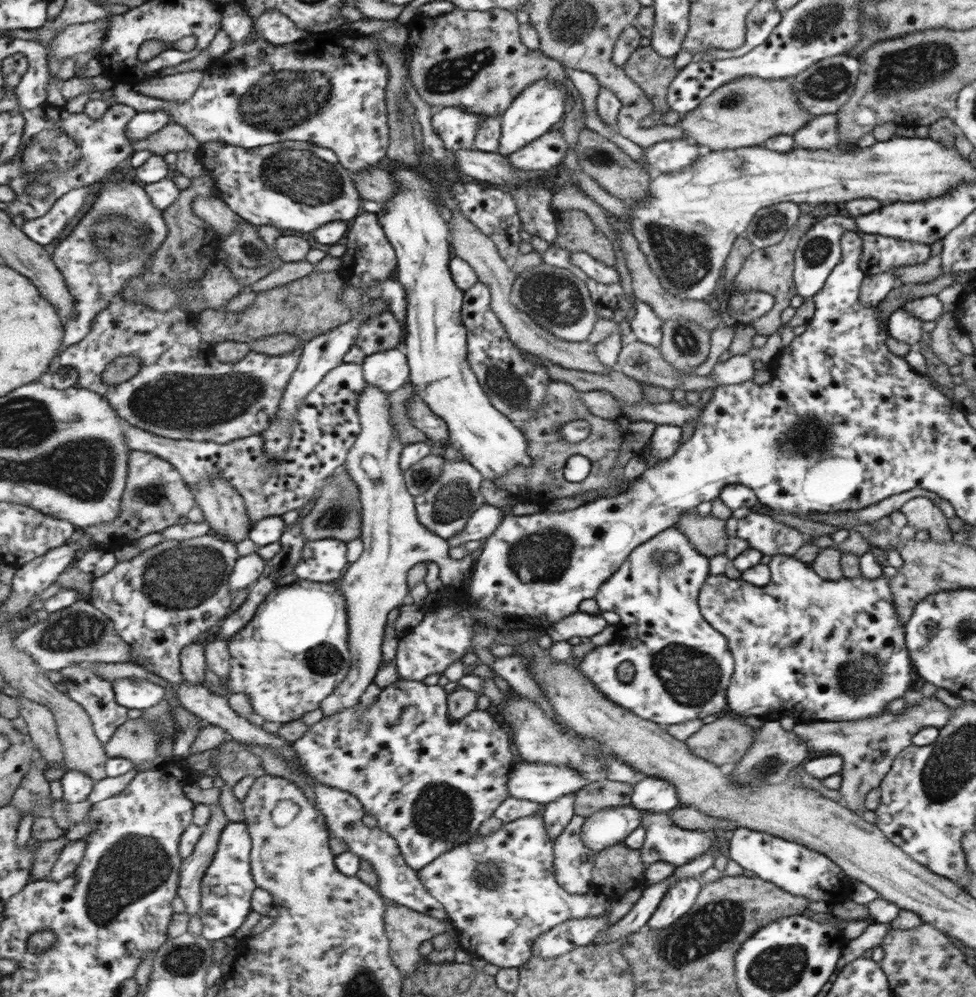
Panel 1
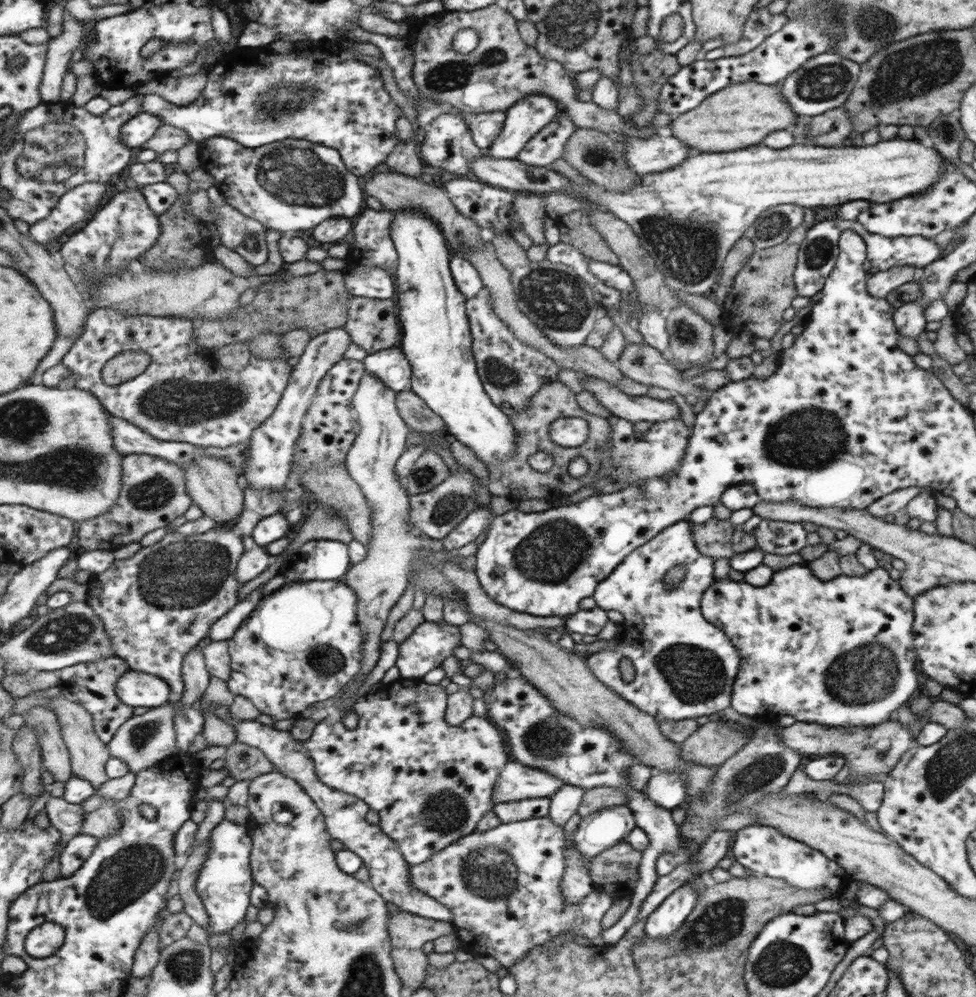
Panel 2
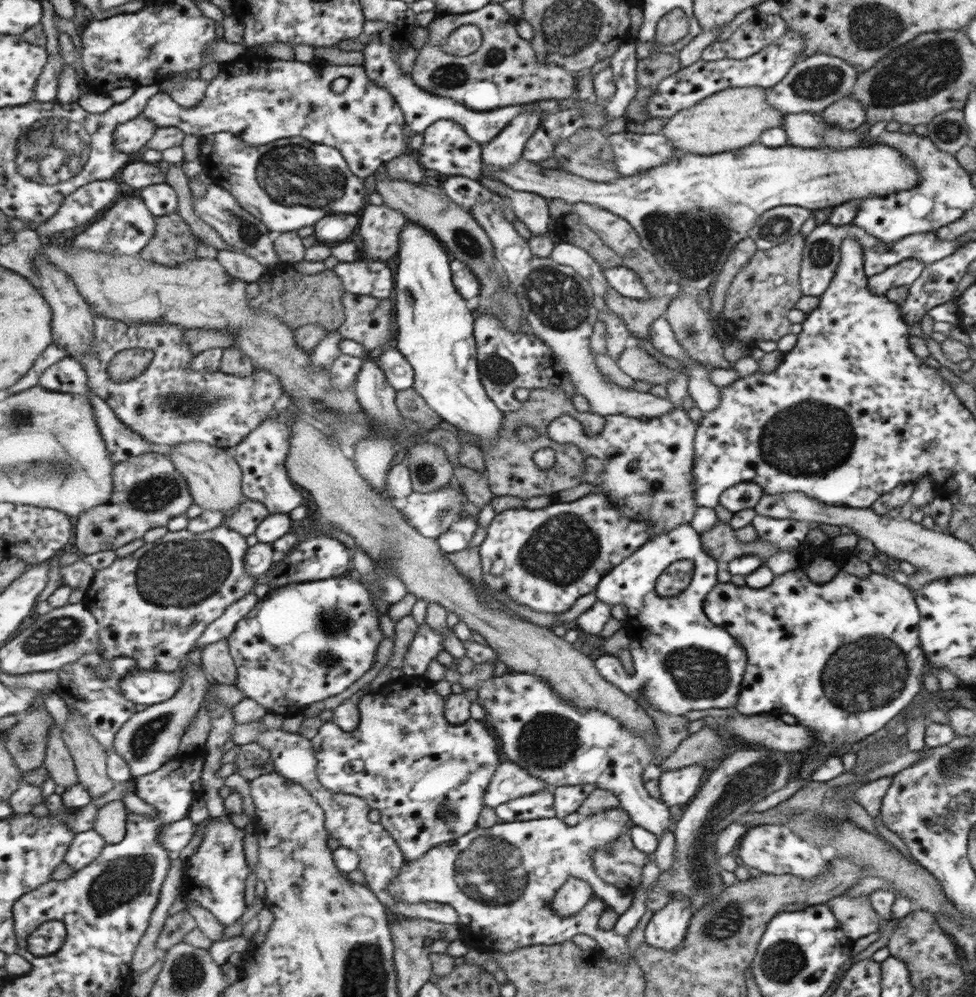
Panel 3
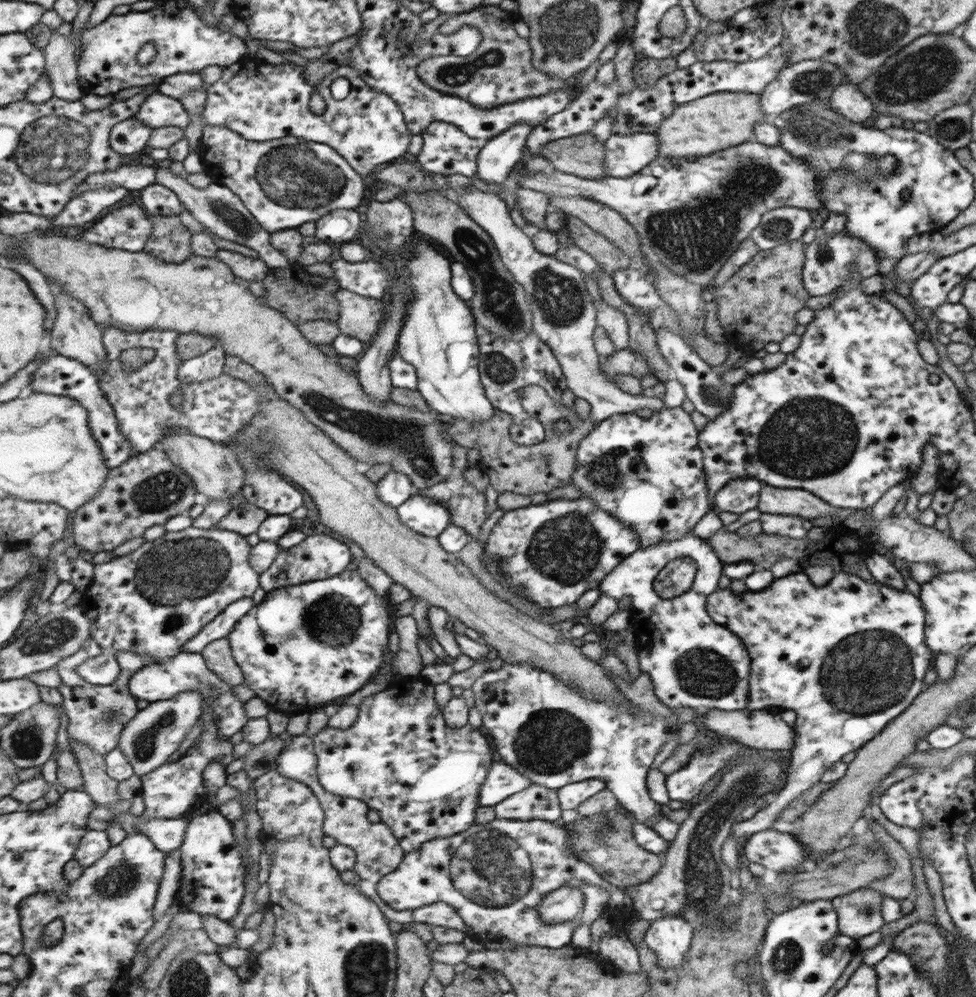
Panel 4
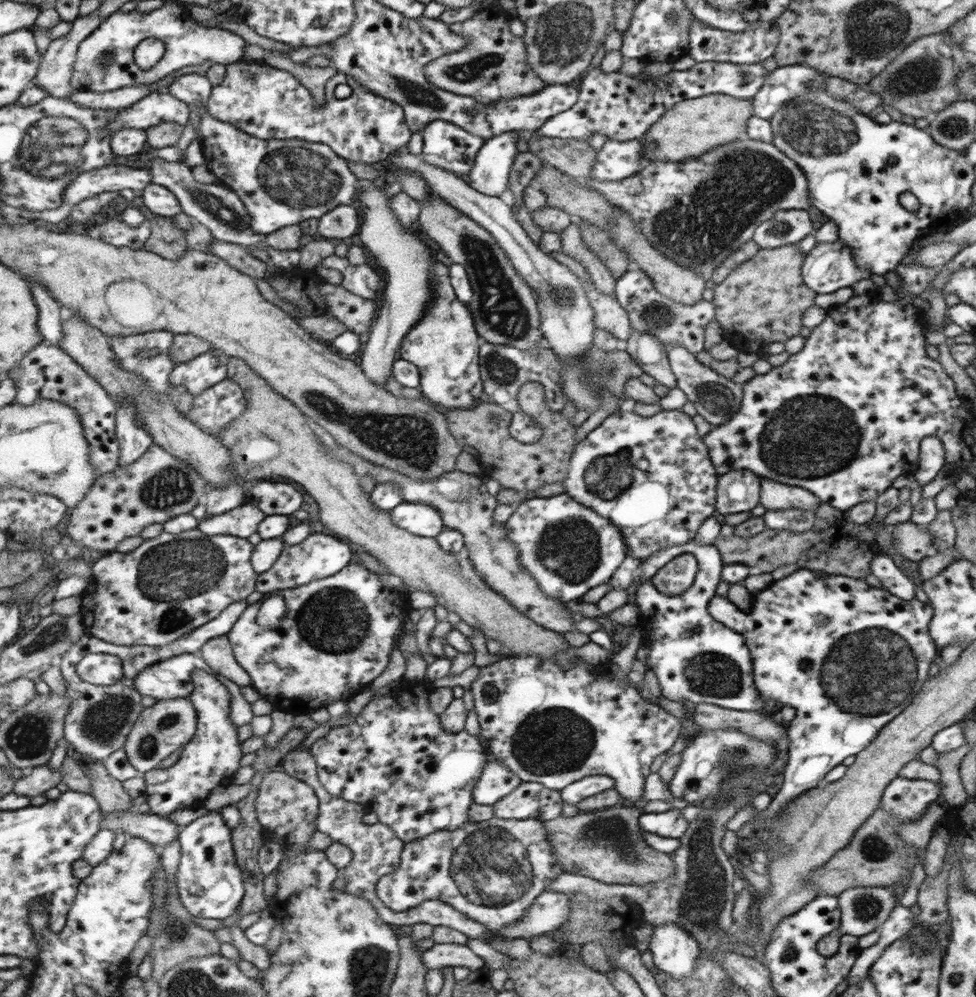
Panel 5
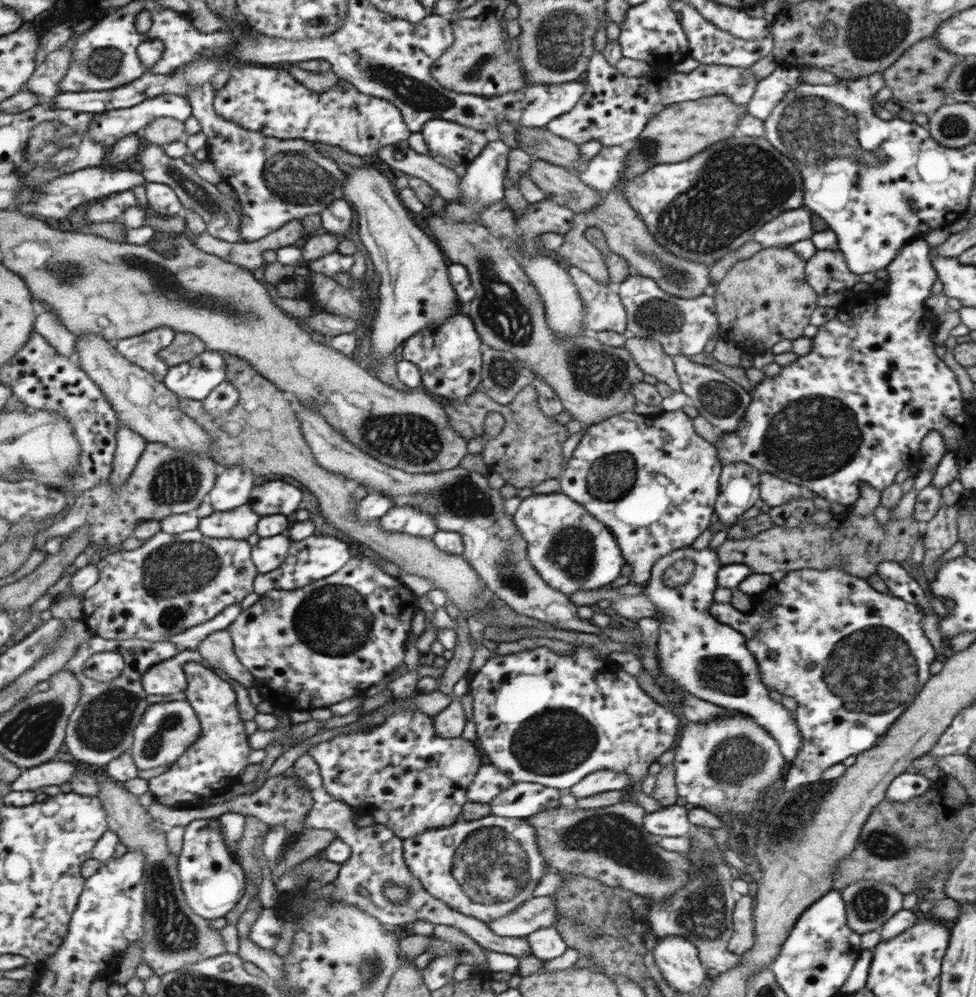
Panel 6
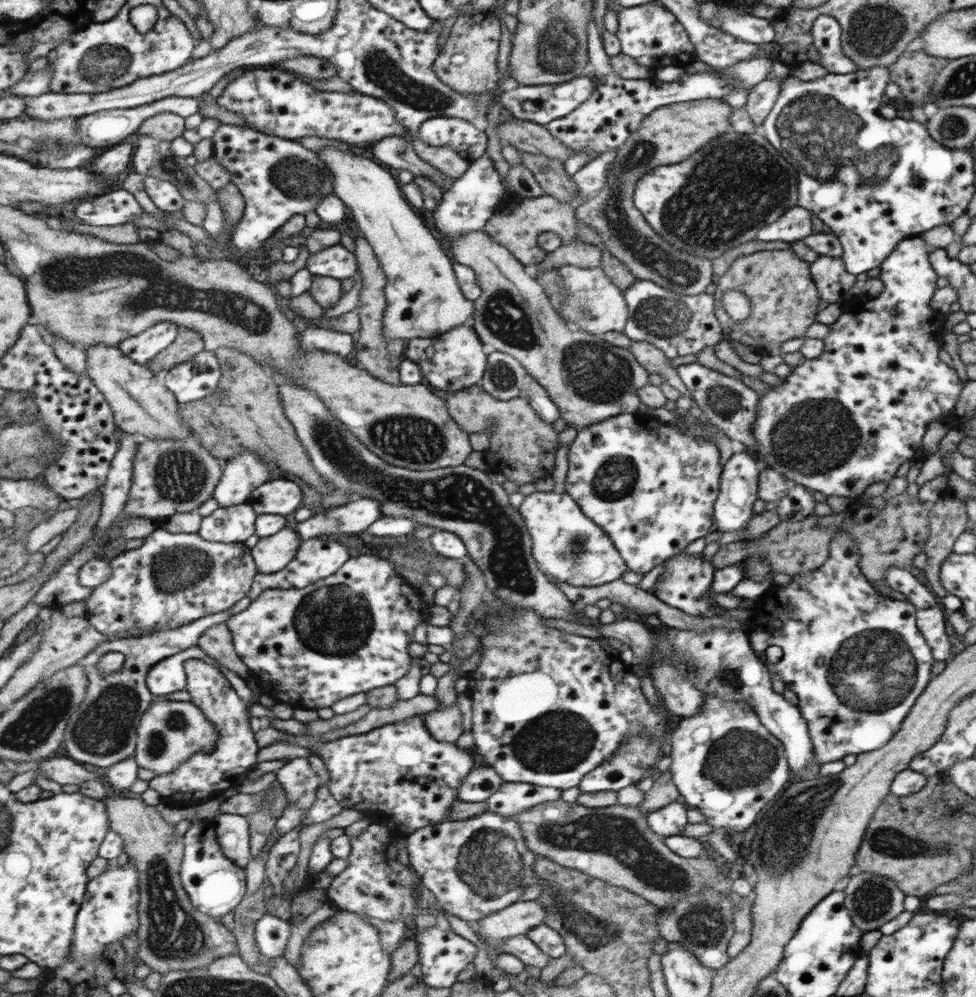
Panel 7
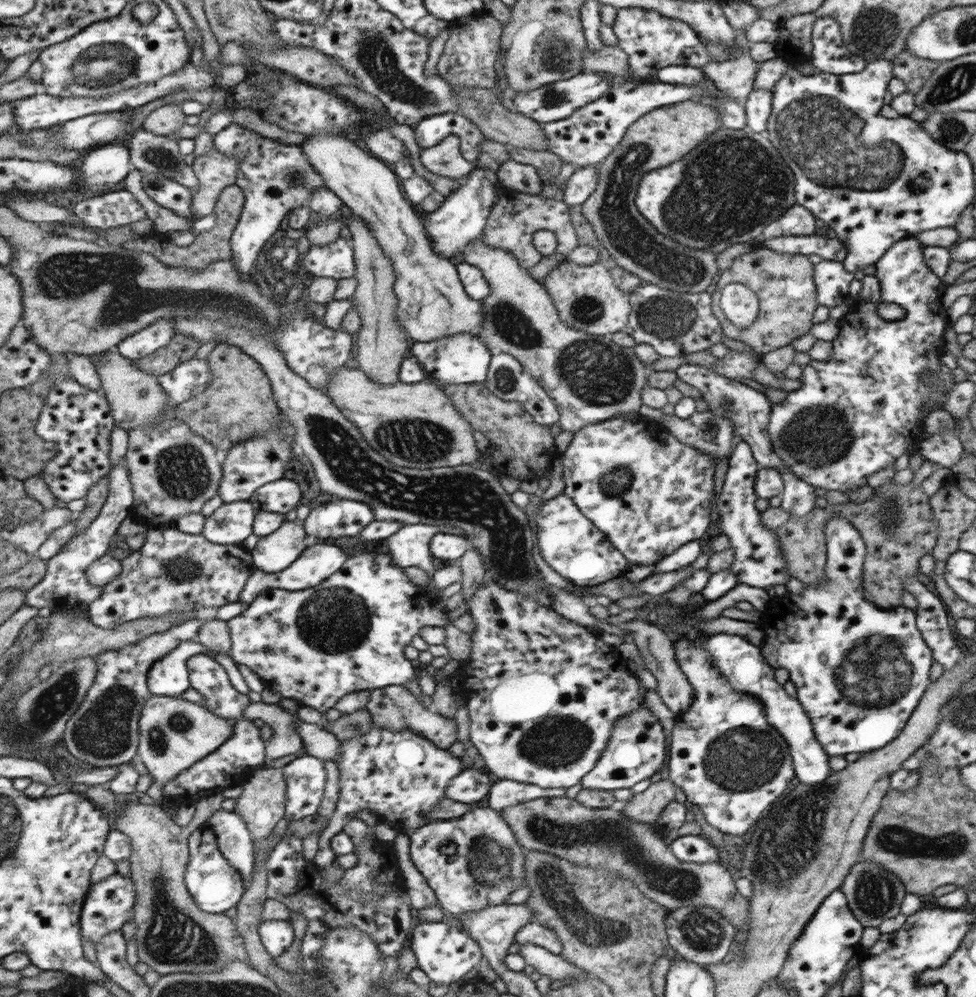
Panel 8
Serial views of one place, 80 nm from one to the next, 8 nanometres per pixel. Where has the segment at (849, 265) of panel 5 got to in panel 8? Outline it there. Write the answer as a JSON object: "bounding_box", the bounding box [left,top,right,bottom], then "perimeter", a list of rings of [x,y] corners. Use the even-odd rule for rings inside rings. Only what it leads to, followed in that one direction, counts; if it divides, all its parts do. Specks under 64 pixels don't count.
{"bounding_box":[815,259,853,308],"perimeter":[[[822,259],[815,266],[816,300],[831,308],[846,302],[847,286],[853,275],[840,262]]]}

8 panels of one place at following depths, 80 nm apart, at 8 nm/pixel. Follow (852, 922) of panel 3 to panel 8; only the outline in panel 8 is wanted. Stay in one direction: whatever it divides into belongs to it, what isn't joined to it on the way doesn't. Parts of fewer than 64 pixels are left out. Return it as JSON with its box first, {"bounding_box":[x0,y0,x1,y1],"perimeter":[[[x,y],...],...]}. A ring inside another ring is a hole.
{"bounding_box":[841,860,906,928],"perimeter":[[[858,860],[846,875],[841,888],[852,915],[864,928],[877,928],[883,920],[893,918],[899,912],[899,904],[906,894],[904,885],[897,875],[887,872],[882,866],[866,860]]]}

